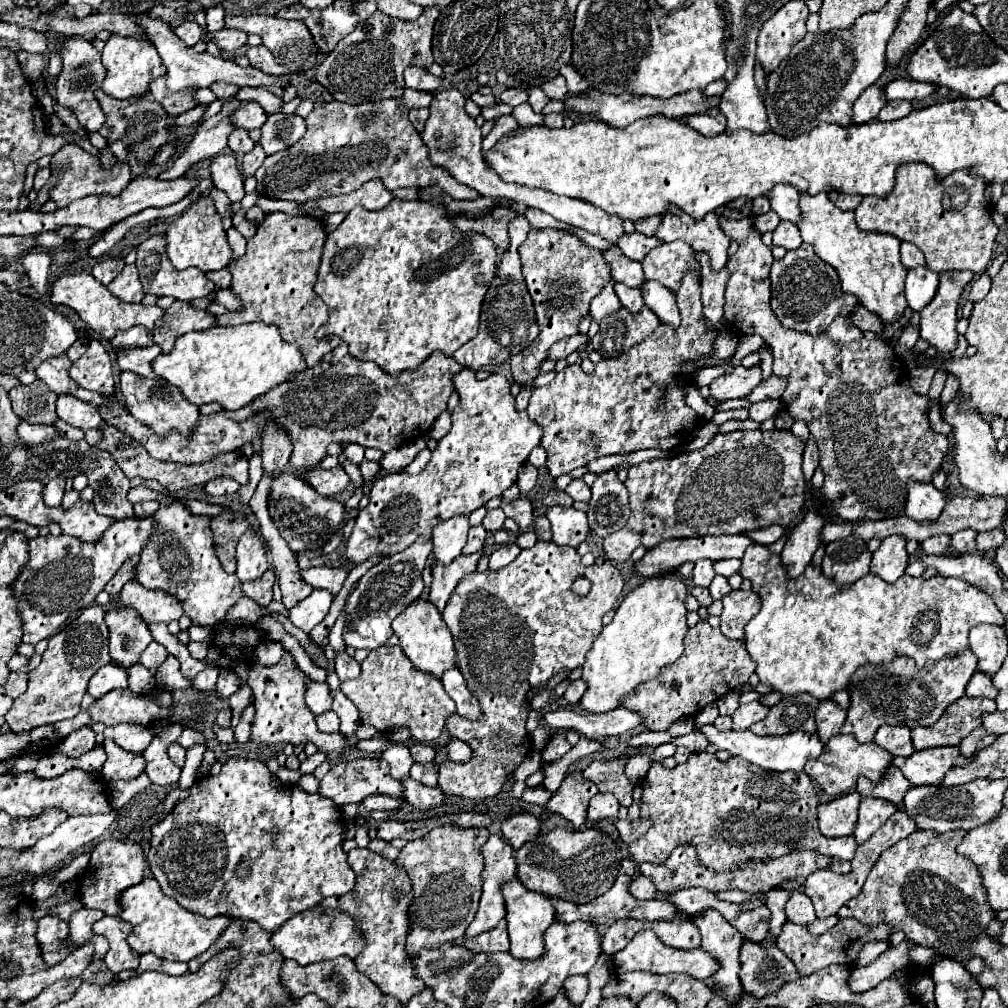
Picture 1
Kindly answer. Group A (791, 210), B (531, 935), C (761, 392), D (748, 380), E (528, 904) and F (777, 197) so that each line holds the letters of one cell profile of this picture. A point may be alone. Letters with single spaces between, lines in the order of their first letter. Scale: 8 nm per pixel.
A F
B E
C
D

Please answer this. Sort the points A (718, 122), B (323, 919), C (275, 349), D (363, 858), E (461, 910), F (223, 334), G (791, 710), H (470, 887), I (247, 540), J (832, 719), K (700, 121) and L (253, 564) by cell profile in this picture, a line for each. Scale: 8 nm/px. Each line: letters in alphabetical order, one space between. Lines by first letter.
A K
B
C F
D
E H
G
I L
J

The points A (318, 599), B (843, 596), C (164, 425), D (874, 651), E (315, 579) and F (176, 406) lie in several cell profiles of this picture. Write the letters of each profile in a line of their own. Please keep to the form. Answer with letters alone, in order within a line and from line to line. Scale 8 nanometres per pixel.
A
B D
C F
E

